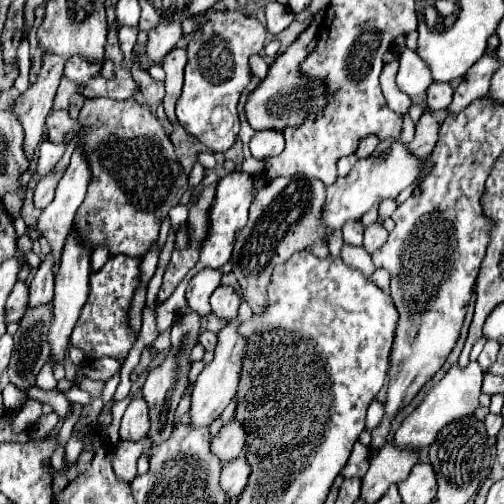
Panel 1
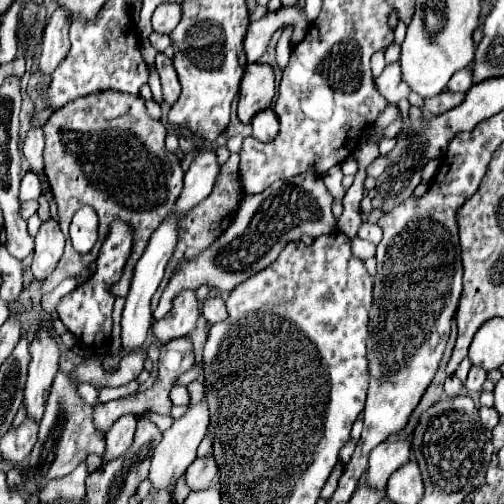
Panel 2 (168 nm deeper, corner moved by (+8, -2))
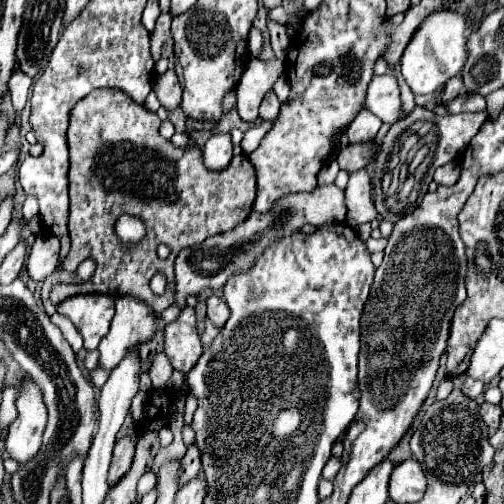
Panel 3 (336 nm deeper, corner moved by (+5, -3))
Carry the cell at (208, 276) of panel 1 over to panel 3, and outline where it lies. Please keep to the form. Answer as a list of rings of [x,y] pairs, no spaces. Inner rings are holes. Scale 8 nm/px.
[[[185,306],[179,318],[165,326],[165,354],[175,370],[189,372],[203,354],[201,338],[195,330],[195,310]]]

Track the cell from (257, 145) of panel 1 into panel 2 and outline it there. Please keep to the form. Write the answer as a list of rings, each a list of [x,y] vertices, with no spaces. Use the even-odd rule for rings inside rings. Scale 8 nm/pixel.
[[[268,107],[268,109],[260,111],[260,115],[254,115],[252,127],[254,127],[252,135],[254,135],[256,139],[260,139],[260,141],[270,141],[270,139],[274,139],[276,131],[278,131],[278,119],[276,119],[274,109]]]

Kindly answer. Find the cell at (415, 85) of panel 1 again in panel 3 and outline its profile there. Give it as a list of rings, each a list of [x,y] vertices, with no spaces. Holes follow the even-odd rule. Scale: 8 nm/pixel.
[[[391,64],[387,74],[375,76],[367,88],[365,104],[367,108],[379,116],[385,124],[393,126],[401,118],[401,98],[399,84],[395,78],[395,70],[399,64]]]

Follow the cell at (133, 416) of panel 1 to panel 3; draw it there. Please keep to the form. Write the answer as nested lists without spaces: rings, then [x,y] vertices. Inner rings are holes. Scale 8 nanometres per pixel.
[[[123,436],[115,442],[113,460],[111,460],[111,468],[109,468],[109,484],[115,484],[115,480],[119,480],[119,476],[123,476],[123,472],[127,472],[127,468],[131,466],[131,460],[133,460],[133,450],[135,450],[133,436]]]

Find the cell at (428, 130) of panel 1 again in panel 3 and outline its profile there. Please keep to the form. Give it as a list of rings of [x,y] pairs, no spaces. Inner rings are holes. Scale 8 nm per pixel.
[[[365,170],[349,174],[349,182],[345,188],[345,204],[347,204],[347,224],[357,228],[363,222],[371,222],[377,216],[377,210],[369,198],[369,176]]]

